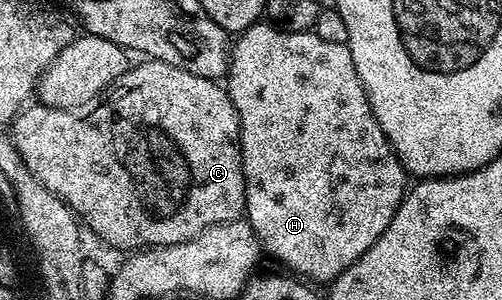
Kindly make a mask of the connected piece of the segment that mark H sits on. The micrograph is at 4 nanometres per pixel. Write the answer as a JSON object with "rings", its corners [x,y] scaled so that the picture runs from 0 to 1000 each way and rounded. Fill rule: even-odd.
{"rings":[[[530,67],[510,73],[470,127],[476,130],[470,140],[466,130],[456,167],[448,290],[478,387],[478,513],[484,523],[490,737],[500,743],[508,780],[514,783],[518,823],[530,843],[534,833],[552,870],[566,873],[574,887],[570,897],[582,917],[604,933],[618,933],[622,943],[657,947],[675,913],[693,900],[721,847],[735,840],[739,817],[771,770],[815,630],[815,583],[803,563],[787,497],[775,480],[767,440],[759,433],[759,413],[751,413],[751,387],[743,380],[743,360],[719,280],[719,253],[711,253],[711,223],[703,213],[703,187],[691,147],[649,140],[625,107],[578,113],[566,100],[548,97]]]}

